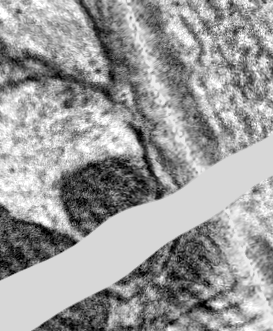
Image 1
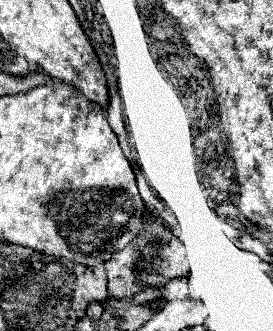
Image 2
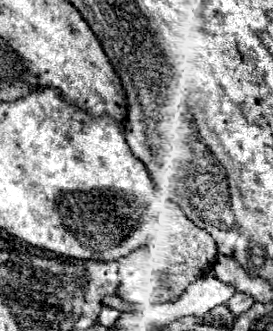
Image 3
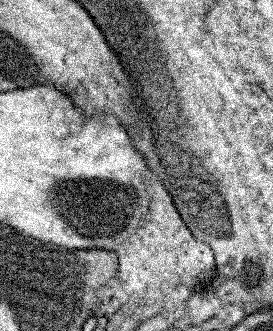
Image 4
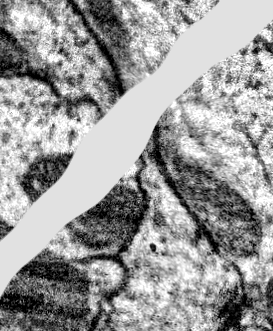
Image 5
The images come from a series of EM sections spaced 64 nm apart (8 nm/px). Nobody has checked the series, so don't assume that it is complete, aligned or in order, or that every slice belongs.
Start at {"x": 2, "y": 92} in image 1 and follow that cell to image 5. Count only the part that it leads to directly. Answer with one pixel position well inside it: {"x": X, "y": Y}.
{"x": 7, "y": 141}

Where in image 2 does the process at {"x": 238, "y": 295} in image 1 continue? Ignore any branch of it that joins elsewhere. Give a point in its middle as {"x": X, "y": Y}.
{"x": 178, "y": 289}

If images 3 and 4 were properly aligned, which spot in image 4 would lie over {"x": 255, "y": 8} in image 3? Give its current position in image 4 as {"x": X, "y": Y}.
{"x": 254, "y": 17}

